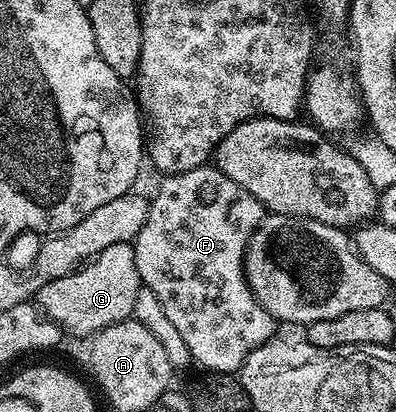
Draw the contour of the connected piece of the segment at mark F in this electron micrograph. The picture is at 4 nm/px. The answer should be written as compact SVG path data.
M213 164L192 168L188 172L172 174L163 177L161 181L162 183L159 184L154 198L149 199L148 220L144 224L144 228L140 228L137 238L132 243L136 252L138 281L145 289L156 295L156 300L160 300L165 315L168 316L173 327L180 332L181 339L187 344L188 352L191 353L193 361L195 363L199 362L203 366L201 368L203 371L233 375L235 372L241 371L244 360L252 351L275 337L274 326L276 327L276 319L258 303L256 296L250 291L250 285L246 283L246 245L250 243L250 237L253 236L254 229L262 222L264 208L260 204L260 200L256 200L256 196L252 196L252 192L240 188L240 184L236 184L236 180L228 180L228 176L224 176L224 172L220 172L217 166Z

